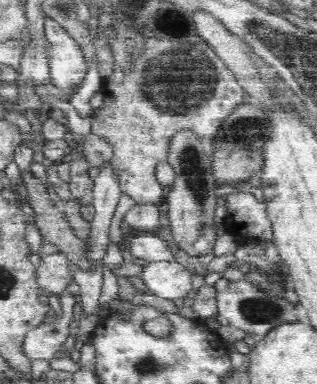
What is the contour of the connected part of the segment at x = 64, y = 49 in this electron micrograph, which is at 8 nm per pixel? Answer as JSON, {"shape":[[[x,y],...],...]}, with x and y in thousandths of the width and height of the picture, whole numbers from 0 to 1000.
{"shape":[[[158,42],[142,44],[142,99],[151,104],[155,193],[189,232],[215,232],[262,214],[278,169],[259,125],[202,70]]]}

